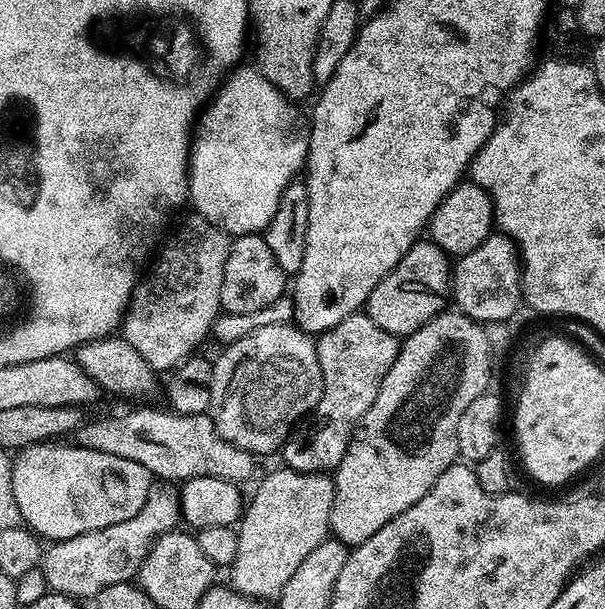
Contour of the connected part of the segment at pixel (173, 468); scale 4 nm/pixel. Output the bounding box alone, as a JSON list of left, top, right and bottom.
[76,408,255,482]

